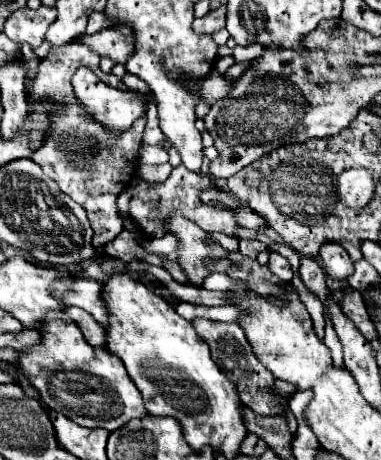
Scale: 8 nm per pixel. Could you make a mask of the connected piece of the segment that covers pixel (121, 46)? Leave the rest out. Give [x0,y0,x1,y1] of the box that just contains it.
[80,26,134,62]

